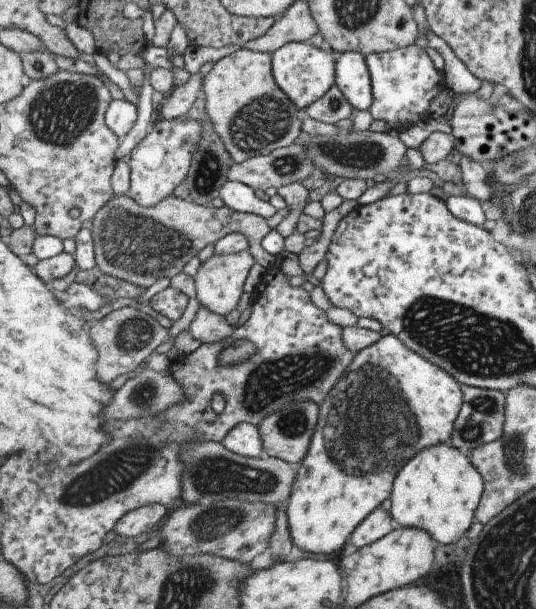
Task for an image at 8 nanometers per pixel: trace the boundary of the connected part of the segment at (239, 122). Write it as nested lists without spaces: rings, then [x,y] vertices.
[[[241,48],[218,59],[203,75],[201,91],[205,98],[204,111],[208,114],[216,135],[220,137],[220,141],[233,163],[242,163],[258,153],[266,155],[273,149],[288,147],[295,142],[301,132],[302,110],[296,107],[292,101],[288,101],[284,93],[276,87],[271,76],[269,53],[258,53]]]

